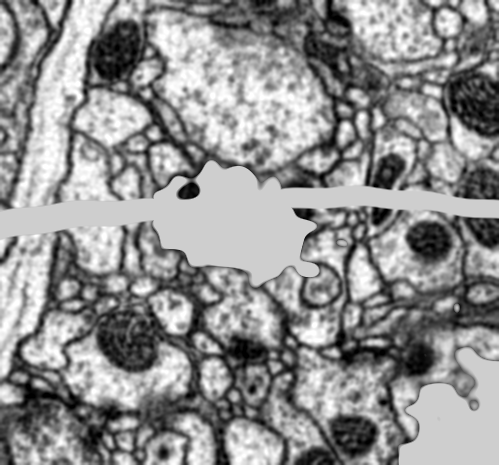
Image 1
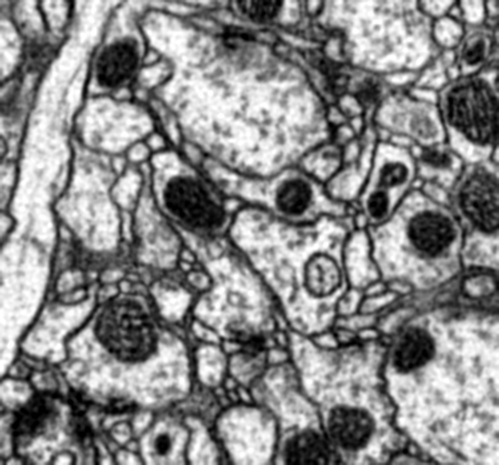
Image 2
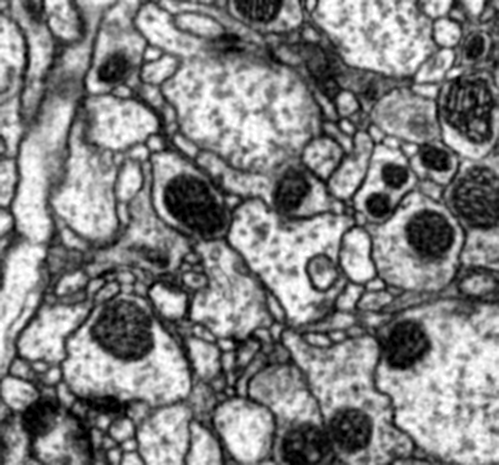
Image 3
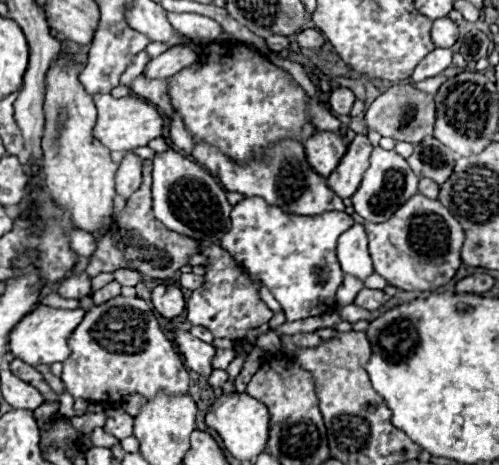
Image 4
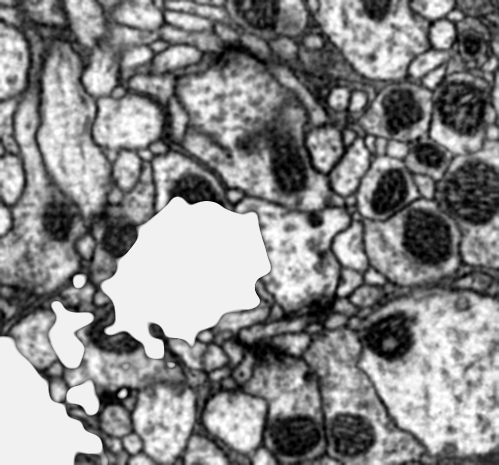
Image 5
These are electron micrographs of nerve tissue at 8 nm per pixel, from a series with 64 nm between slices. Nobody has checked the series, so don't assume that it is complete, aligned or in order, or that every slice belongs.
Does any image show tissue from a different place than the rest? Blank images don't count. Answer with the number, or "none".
none

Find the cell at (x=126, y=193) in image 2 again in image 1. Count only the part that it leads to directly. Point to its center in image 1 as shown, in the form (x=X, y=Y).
(x=126, y=185)

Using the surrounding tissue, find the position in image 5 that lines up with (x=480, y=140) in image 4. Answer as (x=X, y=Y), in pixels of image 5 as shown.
(x=480, y=140)

